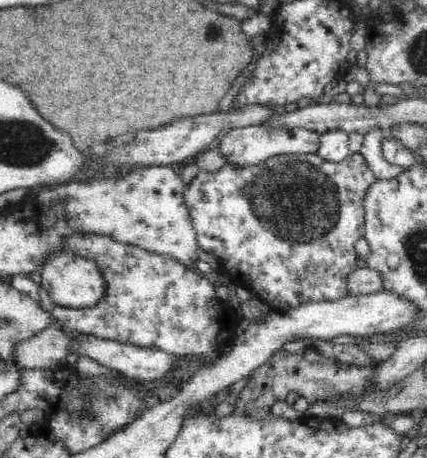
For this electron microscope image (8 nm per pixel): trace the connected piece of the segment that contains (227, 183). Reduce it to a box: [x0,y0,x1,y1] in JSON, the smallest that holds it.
[184,152,376,311]

